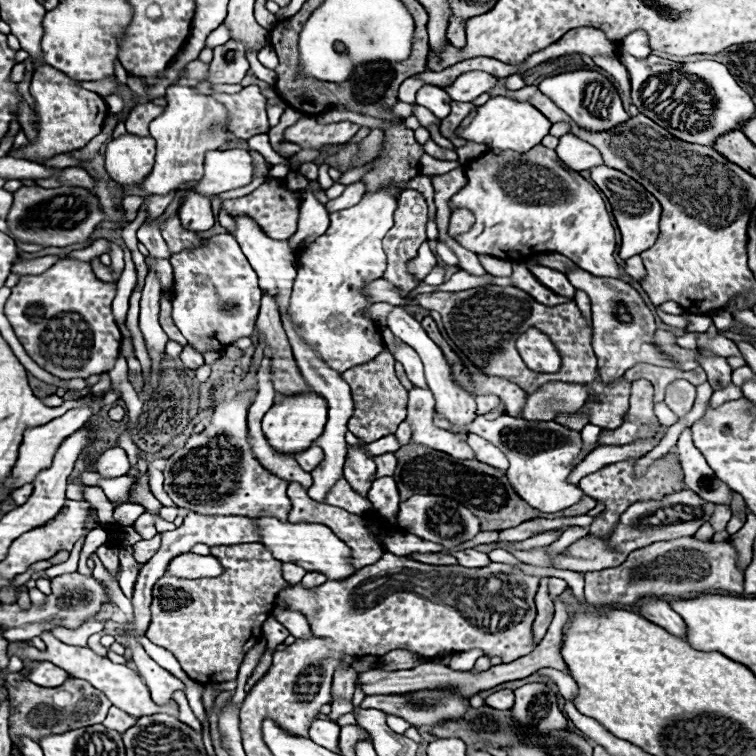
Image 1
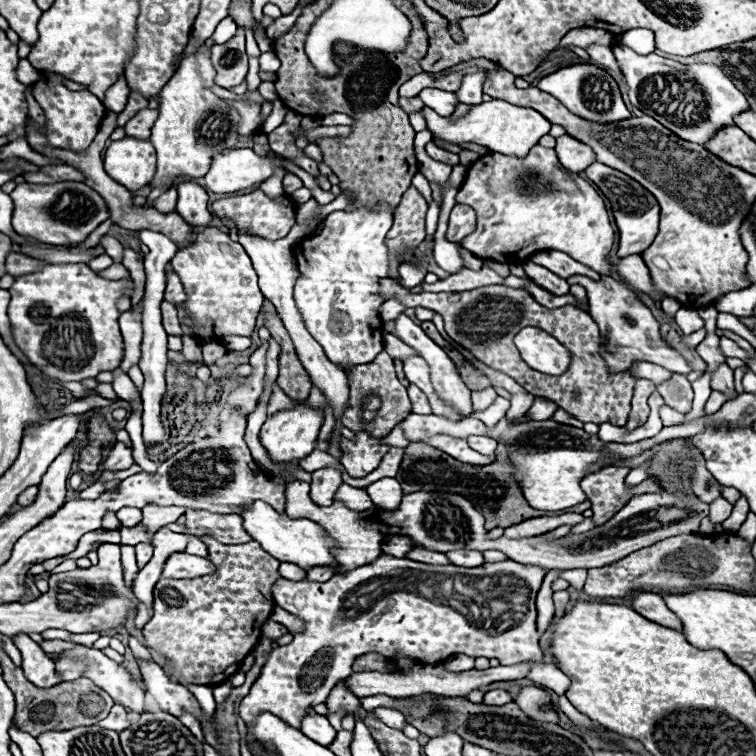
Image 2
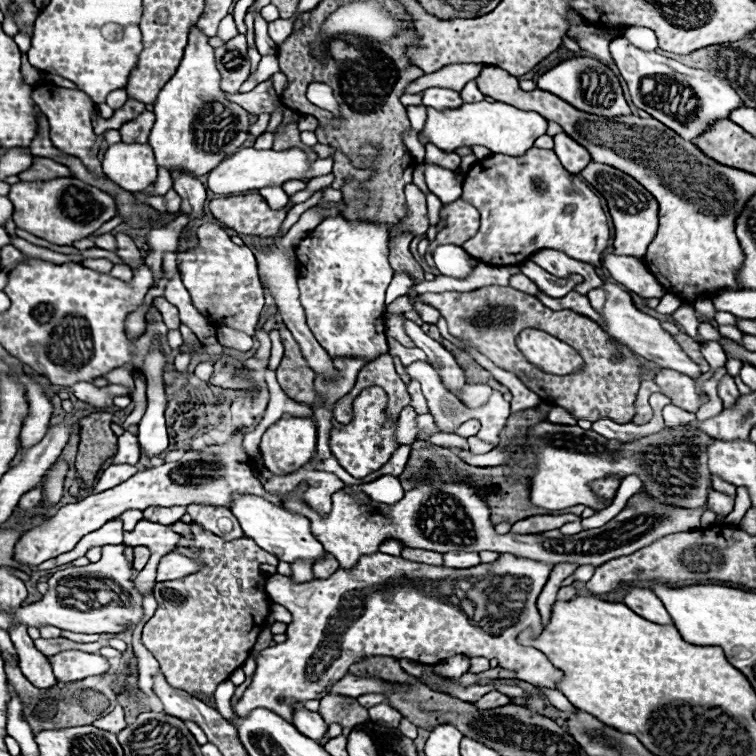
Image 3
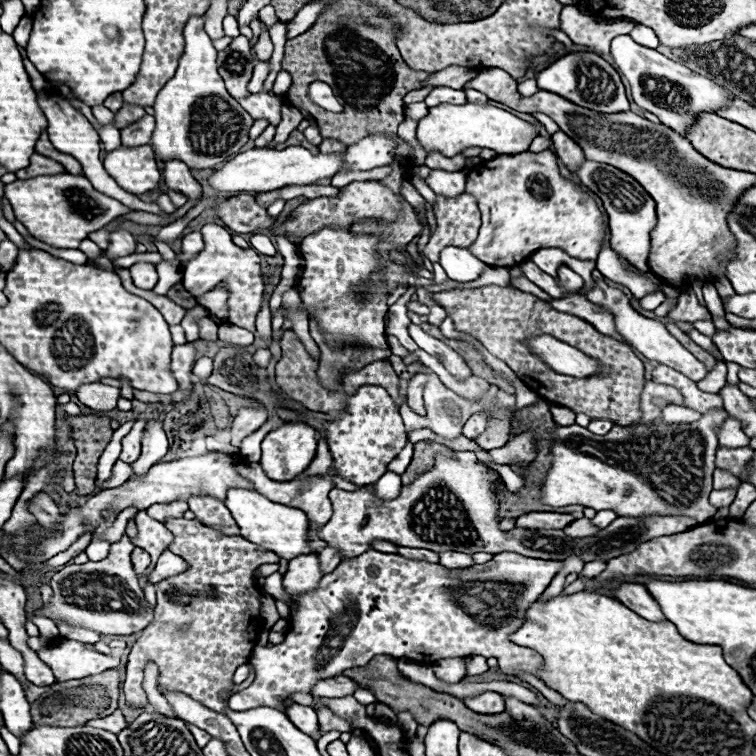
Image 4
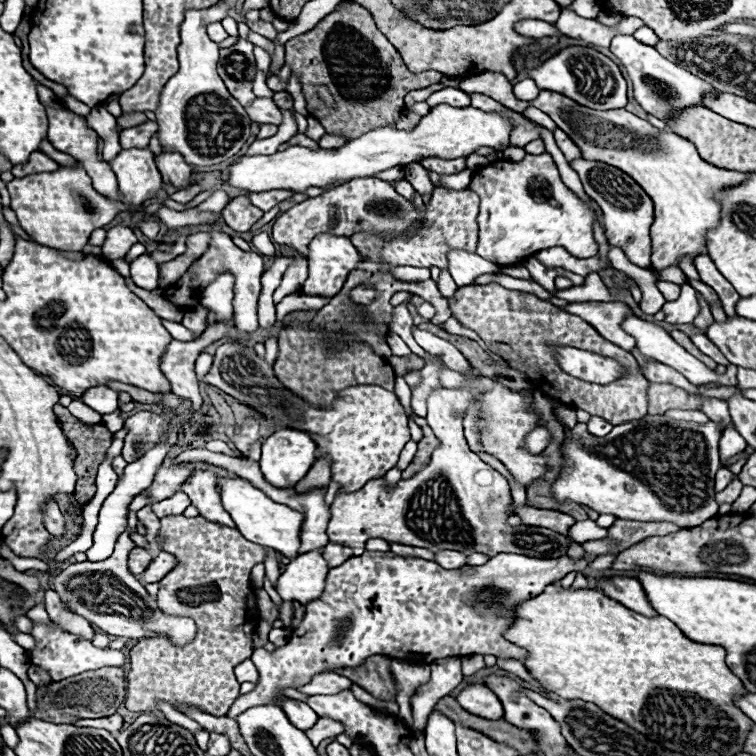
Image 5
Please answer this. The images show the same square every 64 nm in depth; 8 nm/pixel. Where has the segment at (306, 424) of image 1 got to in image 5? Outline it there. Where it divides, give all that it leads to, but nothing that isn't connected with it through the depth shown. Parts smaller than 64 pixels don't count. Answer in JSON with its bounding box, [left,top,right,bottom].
[260,428,316,488]

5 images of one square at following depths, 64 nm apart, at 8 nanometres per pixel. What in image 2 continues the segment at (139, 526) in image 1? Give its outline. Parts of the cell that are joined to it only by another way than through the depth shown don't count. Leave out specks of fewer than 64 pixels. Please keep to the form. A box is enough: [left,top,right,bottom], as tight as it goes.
[142,506,182,532]

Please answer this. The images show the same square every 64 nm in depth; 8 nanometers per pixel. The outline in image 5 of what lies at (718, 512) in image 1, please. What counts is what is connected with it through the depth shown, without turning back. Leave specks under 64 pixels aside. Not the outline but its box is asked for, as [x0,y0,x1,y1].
[716,476,742,504]

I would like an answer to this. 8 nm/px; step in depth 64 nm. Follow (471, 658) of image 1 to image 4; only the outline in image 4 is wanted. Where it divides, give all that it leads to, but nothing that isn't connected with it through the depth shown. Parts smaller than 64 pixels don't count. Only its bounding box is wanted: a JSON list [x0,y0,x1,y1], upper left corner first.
[434,658,466,684]

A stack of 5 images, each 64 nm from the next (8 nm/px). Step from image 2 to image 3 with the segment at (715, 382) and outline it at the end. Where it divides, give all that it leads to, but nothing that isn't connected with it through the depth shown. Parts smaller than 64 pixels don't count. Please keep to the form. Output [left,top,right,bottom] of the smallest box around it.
[718,374,742,408]

